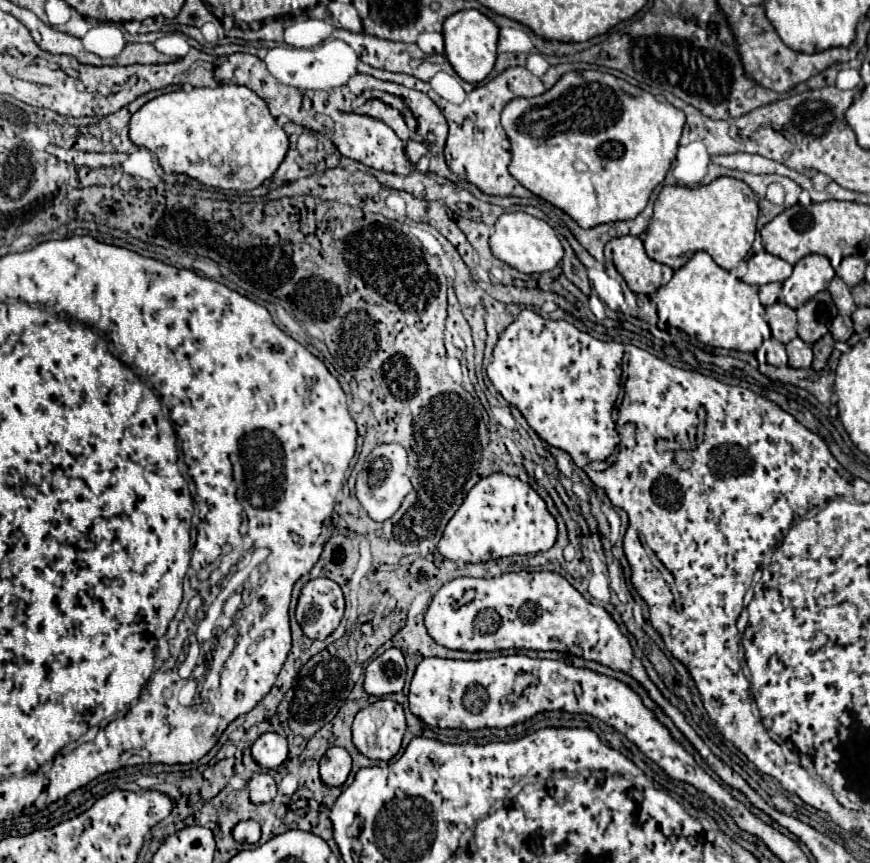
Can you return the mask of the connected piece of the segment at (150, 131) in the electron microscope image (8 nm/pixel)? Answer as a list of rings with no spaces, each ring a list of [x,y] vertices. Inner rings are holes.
[[[242,85],[164,93],[132,115],[130,139],[154,151],[164,171],[186,173],[208,187],[234,191],[254,189],[270,179],[290,147],[268,103]]]

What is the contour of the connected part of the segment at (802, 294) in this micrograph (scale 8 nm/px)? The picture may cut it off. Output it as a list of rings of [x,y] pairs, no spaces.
[[[808,255],[794,265],[794,273],[782,283],[782,299],[788,307],[798,309],[816,293],[828,289],[834,269],[824,255]]]

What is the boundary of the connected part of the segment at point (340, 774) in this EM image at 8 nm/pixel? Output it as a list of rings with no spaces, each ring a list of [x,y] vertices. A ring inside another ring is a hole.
[[[330,747],[320,763],[320,779],[326,785],[342,787],[352,769],[352,757],[344,747]]]

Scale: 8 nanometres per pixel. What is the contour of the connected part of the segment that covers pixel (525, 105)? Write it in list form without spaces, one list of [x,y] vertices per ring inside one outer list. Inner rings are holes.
[[[602,71],[566,73],[550,91],[538,97],[516,97],[502,111],[502,127],[510,139],[510,175],[534,195],[568,213],[580,227],[634,219],[650,193],[664,181],[678,149],[684,113],[640,87]]]

